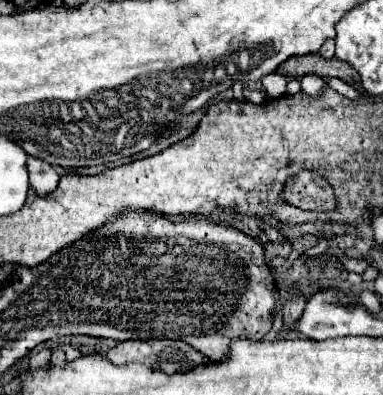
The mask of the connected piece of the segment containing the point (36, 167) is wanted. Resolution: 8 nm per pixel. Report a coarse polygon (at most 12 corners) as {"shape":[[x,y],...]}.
{"shape":[[28,156],[30,186],[38,196],[56,190],[60,176],[48,162]]}

